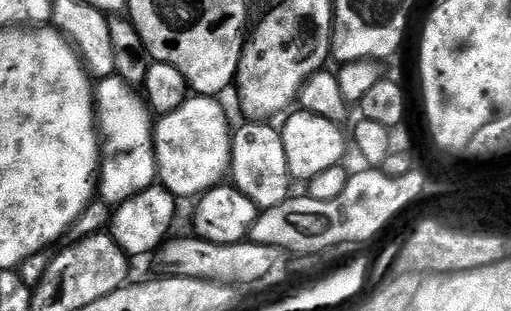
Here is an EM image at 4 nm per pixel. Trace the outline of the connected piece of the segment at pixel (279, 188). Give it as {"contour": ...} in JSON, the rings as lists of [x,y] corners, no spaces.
{"contour":[[[267,120],[248,121],[232,135],[231,184],[255,203],[257,210],[278,207],[278,203],[287,201],[293,192],[294,179],[286,163],[286,151],[282,148],[282,135],[279,128]]]}

